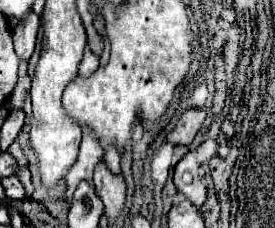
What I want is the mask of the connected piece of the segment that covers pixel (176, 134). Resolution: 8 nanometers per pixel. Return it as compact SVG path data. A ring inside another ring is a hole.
M192 107L192 109L186 109L180 117L180 121L176 123L176 127L168 133L166 141L172 141L172 143L178 143L178 145L190 145L196 137L196 133L202 129L202 123L206 119L206 111L200 107Z

